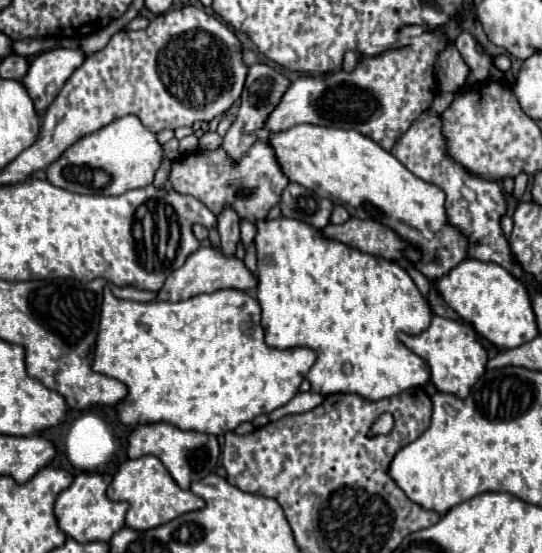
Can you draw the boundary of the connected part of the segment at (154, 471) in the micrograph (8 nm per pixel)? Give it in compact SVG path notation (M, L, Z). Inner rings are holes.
M155 456L125 460L117 468L113 482L107 488L107 498L129 502L129 510L127 510L125 520L127 520L127 526L135 528L135 530L149 530L149 528L161 526L185 512L199 510L205 506L205 502L199 496L195 496L191 490L181 490L175 484L175 480L171 478L171 474L165 470L161 460Z

